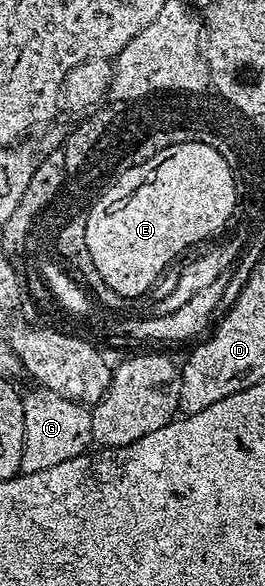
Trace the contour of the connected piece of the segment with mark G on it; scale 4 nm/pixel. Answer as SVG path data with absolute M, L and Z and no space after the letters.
M34 389L22 395L25 436L19 468L24 474L45 472L45 468L53 468L64 460L73 460L73 456L88 453L93 446L93 424L88 407L65 396L57 396L52 390Z

